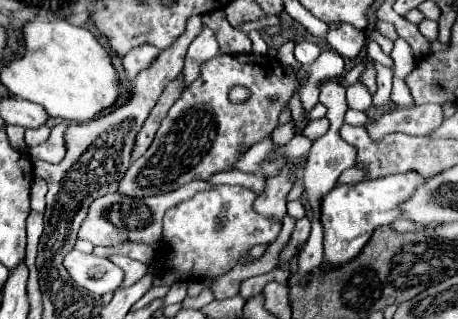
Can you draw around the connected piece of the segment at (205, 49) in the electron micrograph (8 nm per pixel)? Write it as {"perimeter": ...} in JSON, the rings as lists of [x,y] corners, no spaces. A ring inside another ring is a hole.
{"perimeter":[[[207,26],[203,28],[203,32],[191,42],[189,52],[185,56],[185,68],[183,68],[183,88],[187,88],[199,74],[201,74],[201,64],[209,58],[217,58],[221,56],[217,38],[213,34],[213,30],[209,30]]]}

